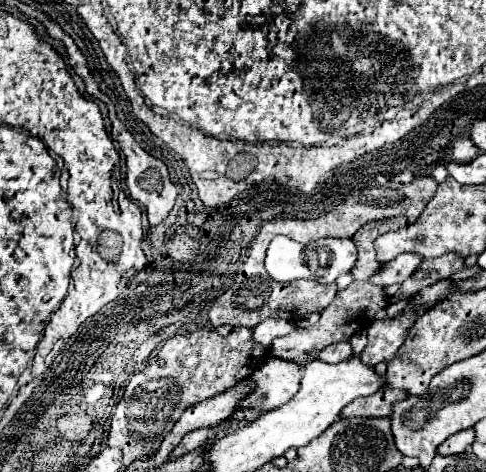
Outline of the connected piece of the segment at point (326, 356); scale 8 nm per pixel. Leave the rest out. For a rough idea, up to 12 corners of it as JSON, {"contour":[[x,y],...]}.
{"contour":[[349,342],[323,348],[317,358],[329,364],[347,360],[353,350]]}

